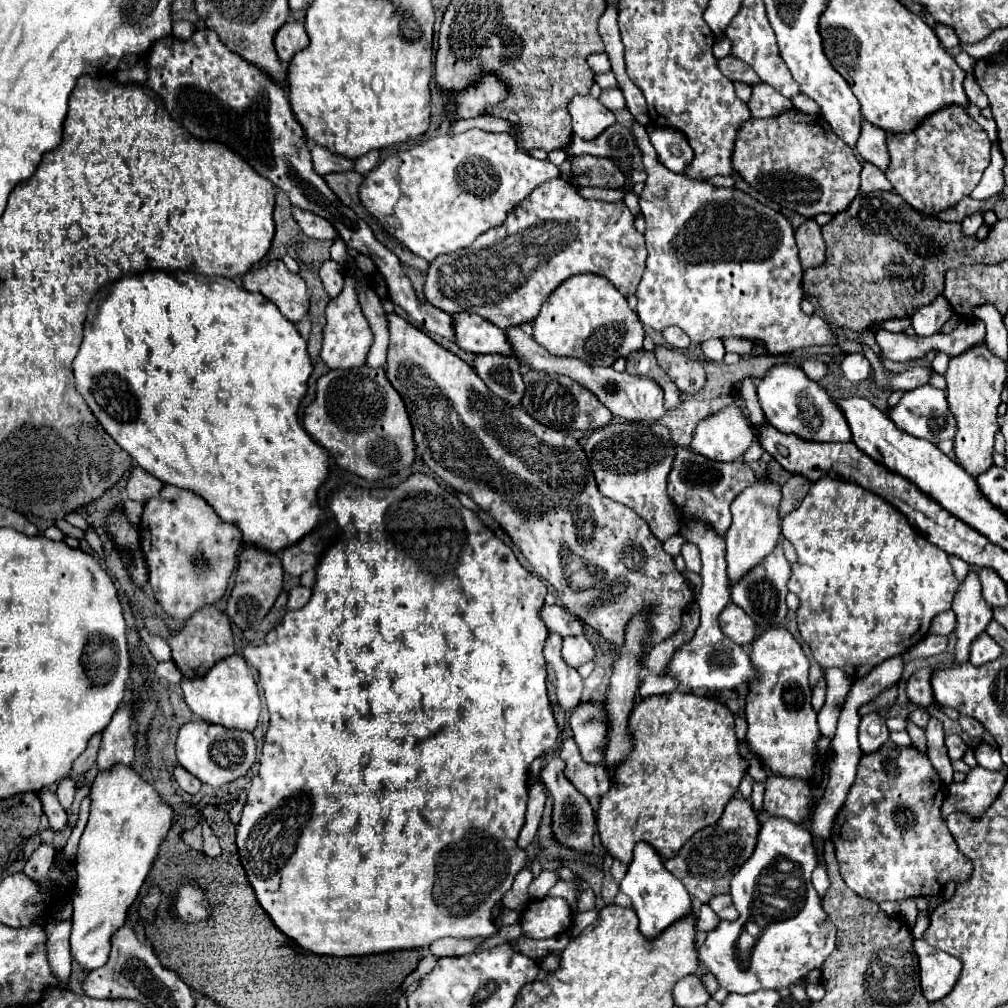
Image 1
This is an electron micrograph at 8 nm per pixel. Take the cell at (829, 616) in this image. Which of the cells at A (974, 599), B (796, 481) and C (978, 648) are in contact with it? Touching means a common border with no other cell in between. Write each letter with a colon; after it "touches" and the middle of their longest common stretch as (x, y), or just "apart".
A: touches (953, 594)
B: touches (800, 503)
C: apart

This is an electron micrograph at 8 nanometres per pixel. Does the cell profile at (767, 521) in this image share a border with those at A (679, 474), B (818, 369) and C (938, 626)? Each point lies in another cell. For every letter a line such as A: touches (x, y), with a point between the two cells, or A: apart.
A: touches (731, 504)
B: apart
C: apart

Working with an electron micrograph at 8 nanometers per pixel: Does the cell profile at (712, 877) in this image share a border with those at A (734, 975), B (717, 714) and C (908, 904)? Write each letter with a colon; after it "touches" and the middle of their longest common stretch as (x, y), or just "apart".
A: touches (748, 857)
B: touches (701, 828)
C: apart

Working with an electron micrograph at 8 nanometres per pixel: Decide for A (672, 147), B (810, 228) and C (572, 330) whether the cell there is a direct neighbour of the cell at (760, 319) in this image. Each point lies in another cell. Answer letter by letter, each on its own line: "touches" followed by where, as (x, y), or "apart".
A: touches (657, 156)
B: touches (797, 249)
C: touches (640, 319)

